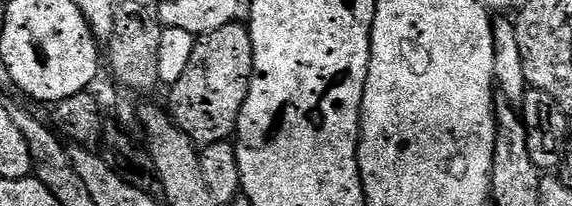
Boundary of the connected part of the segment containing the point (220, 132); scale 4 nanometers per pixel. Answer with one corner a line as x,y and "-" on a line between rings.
234,21
197,39
191,62
179,81
172,84
167,110
179,130
198,145
226,142
236,132
239,113
253,75
253,46
249,28

